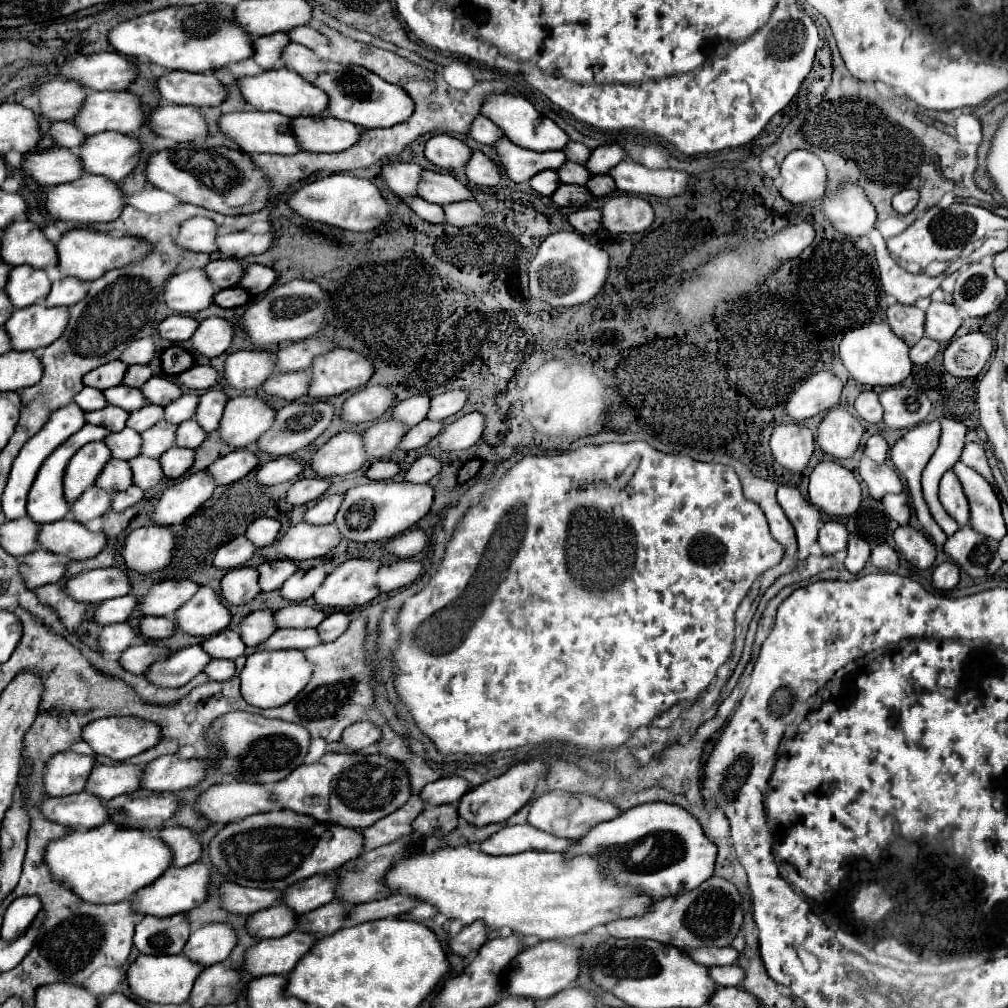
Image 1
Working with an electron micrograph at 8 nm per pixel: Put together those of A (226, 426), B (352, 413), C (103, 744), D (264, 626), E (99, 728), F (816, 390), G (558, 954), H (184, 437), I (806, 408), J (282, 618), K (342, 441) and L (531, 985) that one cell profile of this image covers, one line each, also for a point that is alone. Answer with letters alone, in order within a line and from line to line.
A
B
C E
D
F I
G L
H
J
K

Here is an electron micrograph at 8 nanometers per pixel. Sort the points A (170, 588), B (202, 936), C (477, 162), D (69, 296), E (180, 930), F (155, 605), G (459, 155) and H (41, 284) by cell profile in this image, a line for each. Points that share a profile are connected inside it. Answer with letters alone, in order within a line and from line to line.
A F
B
C
D
E
G
H

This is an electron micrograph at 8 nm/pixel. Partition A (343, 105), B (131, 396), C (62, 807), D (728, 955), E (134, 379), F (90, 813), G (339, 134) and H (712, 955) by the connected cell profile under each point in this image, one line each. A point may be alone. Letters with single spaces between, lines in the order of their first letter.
A
B
C F
D H
E
G

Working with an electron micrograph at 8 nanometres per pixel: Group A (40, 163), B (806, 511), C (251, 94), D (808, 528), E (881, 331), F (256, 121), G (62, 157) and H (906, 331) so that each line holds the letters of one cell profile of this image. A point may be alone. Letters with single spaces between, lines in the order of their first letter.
A G
B D
C
E
F
H

